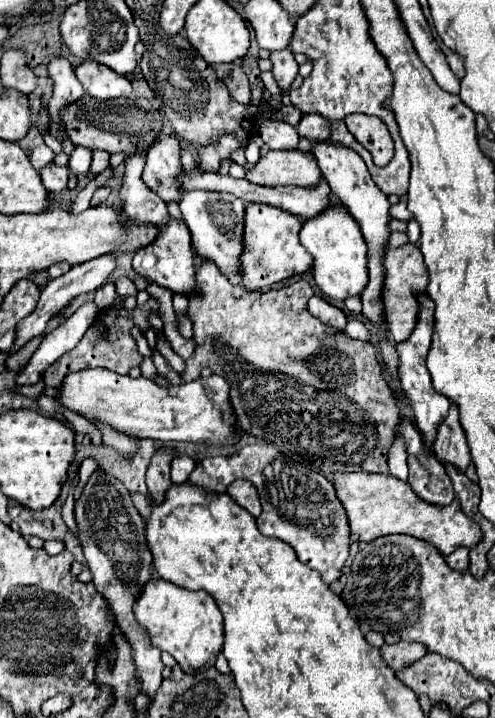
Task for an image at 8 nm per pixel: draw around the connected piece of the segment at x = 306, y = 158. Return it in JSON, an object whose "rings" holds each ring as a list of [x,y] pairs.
{"rings":[[[269,150],[245,176],[259,186],[311,186],[321,180],[313,156],[299,150]]]}

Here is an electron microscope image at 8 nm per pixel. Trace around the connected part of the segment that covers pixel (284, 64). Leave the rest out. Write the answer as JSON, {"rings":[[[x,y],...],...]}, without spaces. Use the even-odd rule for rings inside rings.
{"rings":[[[289,48],[279,50],[279,52],[271,52],[269,60],[273,62],[271,72],[273,72],[273,76],[275,76],[275,80],[277,80],[279,88],[281,88],[281,94],[289,94],[291,82],[295,80],[297,68],[299,68],[297,62],[293,60],[293,52]]]}

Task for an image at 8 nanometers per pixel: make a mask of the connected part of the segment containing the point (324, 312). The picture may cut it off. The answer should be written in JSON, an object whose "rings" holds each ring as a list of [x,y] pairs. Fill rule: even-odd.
{"rings":[[[313,296],[309,300],[309,312],[315,314],[323,324],[329,324],[337,330],[345,330],[345,324],[347,324],[347,316],[343,310],[339,310],[337,306],[325,302],[323,298],[319,296]]]}

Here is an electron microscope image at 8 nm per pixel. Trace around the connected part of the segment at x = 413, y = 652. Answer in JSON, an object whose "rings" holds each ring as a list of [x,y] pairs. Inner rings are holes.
{"rings":[[[397,642],[397,644],[383,644],[381,646],[381,658],[391,670],[403,670],[409,664],[421,660],[429,650],[423,644],[417,642]]]}

